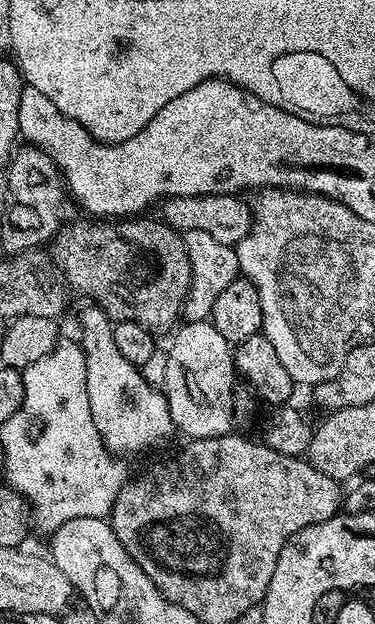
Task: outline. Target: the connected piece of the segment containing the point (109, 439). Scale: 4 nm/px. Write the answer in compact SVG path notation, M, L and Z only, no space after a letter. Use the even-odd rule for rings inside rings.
M96 304L87 305L82 314L80 345L86 357L88 408L92 408L92 424L100 432L102 443L115 456L138 454L166 442L176 434L172 412L165 393L146 381L139 367L128 364L116 349L114 322Z

